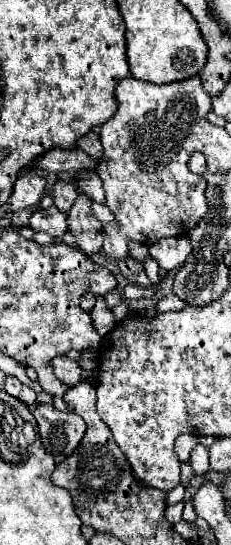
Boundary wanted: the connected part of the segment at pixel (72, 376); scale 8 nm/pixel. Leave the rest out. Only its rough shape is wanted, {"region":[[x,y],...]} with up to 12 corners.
{"region":[[67,356],[51,360],[53,374],[65,384],[81,382],[81,366]]}

